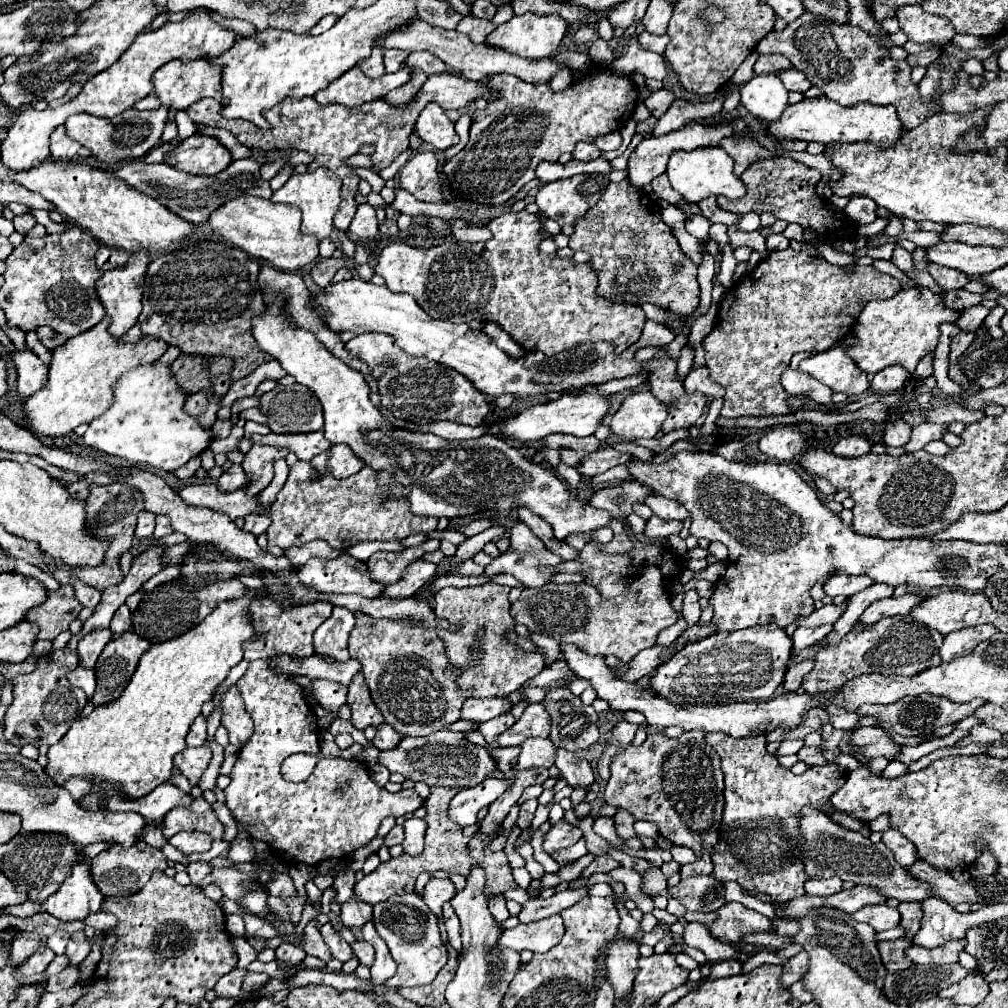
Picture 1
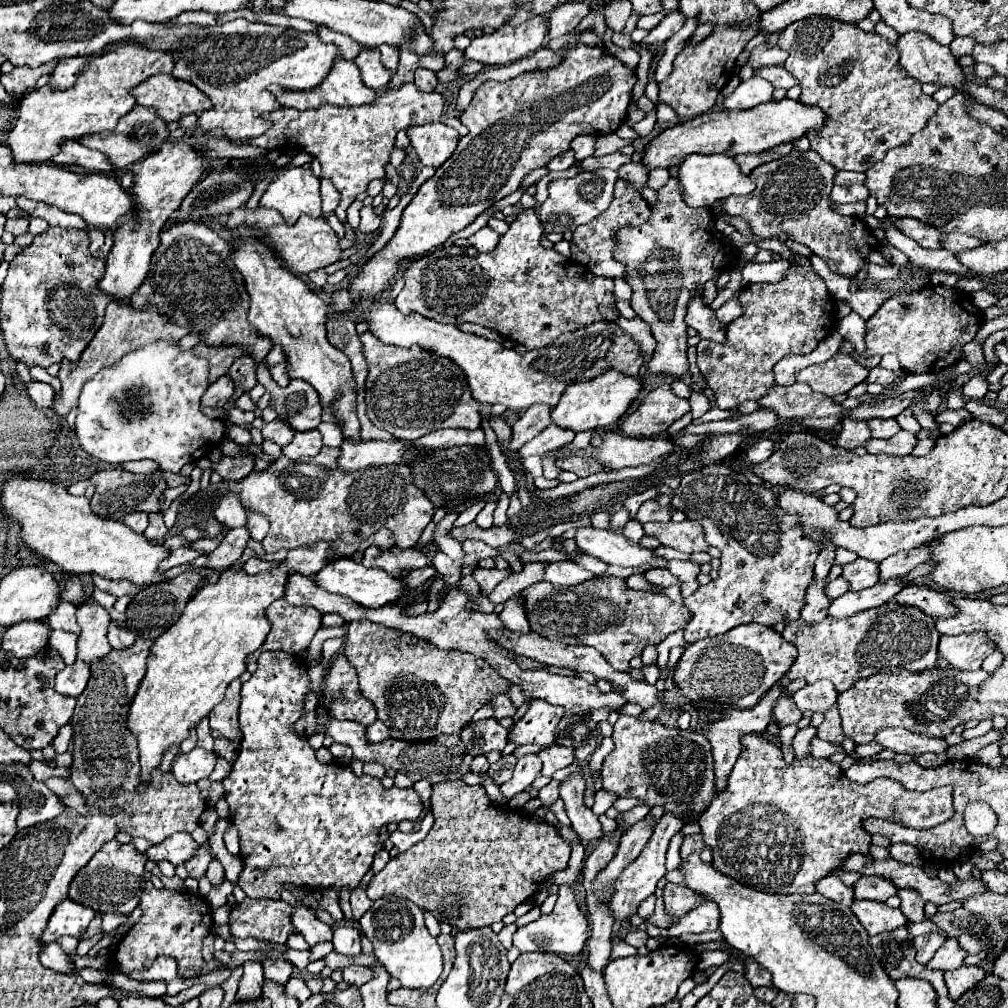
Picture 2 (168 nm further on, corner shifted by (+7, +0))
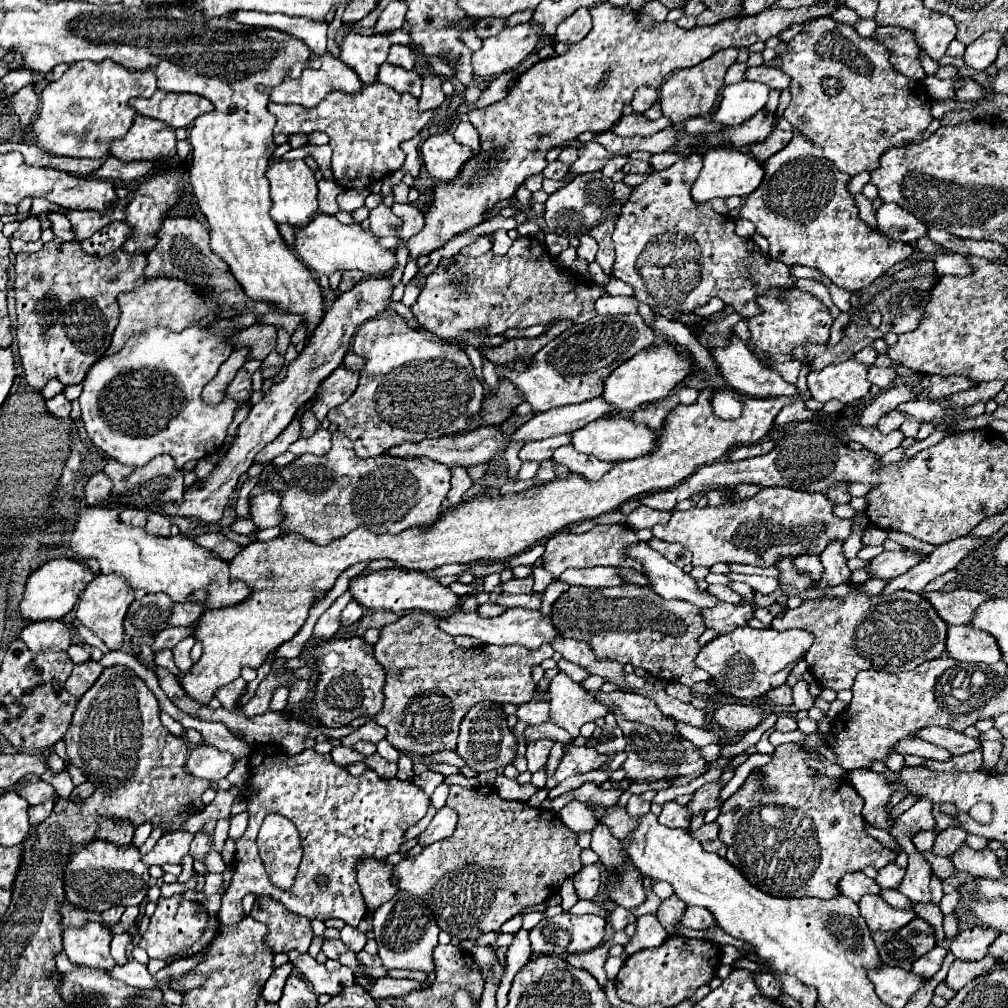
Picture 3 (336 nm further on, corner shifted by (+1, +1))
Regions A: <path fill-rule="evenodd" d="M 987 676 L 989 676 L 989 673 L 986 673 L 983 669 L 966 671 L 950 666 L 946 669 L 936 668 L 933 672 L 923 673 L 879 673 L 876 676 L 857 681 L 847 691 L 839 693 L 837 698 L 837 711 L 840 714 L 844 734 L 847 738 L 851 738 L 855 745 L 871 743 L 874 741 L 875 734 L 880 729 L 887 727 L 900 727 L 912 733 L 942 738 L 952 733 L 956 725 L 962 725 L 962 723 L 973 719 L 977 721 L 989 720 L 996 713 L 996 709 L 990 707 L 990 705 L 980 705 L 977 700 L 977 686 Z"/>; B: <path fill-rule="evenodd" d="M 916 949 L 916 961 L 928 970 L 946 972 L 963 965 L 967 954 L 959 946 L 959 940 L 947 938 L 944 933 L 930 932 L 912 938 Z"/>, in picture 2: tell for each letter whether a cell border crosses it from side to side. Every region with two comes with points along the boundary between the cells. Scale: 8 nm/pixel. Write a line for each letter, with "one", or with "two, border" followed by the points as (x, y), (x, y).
A: one
B: two, border (946, 937), (935, 951), (925, 964)

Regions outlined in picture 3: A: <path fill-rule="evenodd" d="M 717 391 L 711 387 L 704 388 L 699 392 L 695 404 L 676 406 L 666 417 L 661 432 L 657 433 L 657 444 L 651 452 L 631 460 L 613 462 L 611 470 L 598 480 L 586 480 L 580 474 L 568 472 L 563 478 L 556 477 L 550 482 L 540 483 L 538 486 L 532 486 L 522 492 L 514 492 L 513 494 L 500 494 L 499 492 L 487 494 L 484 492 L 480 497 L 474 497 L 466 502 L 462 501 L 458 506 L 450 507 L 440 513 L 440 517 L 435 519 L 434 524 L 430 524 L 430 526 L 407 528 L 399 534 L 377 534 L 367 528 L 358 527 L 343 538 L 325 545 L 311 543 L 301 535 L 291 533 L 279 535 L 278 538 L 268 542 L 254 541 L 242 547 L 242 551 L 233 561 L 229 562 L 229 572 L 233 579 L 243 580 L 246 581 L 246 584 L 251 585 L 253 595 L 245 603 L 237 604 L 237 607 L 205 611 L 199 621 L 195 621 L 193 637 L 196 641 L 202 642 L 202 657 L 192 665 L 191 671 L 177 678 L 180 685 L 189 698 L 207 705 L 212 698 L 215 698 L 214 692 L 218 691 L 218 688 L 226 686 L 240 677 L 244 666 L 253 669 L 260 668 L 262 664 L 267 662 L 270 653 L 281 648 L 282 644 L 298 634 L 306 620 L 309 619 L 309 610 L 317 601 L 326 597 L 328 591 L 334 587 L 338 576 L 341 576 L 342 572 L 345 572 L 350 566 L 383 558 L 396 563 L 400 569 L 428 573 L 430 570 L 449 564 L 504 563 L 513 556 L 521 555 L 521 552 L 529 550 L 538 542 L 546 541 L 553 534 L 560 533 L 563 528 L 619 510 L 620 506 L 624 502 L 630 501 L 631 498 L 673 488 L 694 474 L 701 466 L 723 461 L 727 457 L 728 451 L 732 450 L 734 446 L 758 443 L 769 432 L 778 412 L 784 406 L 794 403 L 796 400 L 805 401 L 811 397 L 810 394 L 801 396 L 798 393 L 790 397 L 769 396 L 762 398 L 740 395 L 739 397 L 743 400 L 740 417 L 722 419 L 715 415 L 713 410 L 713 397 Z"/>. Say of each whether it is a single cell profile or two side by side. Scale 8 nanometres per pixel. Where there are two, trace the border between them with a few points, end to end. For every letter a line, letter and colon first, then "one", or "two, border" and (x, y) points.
A: one

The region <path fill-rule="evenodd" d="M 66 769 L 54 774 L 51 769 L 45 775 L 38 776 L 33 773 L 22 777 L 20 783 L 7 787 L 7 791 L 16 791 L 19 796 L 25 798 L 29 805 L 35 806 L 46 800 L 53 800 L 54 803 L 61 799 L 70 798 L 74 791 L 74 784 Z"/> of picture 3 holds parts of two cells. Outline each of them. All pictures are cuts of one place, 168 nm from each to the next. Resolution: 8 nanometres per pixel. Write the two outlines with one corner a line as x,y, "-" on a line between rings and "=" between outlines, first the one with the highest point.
51,769
42,775
44,781
48,781
52,787
58,793
58,797
61,799
70,798
72,791
74,791
74,784
70,780
70,775
66,769
62,770
60,773
54,774
=
33,773
22,777
20,783
13,784
13,786
7,787
6,790
16,791
31,806
35,806
46,800
53,800
54,803
60,802
60,797
58,797
58,793
54,787
48,781
44,781
41,776

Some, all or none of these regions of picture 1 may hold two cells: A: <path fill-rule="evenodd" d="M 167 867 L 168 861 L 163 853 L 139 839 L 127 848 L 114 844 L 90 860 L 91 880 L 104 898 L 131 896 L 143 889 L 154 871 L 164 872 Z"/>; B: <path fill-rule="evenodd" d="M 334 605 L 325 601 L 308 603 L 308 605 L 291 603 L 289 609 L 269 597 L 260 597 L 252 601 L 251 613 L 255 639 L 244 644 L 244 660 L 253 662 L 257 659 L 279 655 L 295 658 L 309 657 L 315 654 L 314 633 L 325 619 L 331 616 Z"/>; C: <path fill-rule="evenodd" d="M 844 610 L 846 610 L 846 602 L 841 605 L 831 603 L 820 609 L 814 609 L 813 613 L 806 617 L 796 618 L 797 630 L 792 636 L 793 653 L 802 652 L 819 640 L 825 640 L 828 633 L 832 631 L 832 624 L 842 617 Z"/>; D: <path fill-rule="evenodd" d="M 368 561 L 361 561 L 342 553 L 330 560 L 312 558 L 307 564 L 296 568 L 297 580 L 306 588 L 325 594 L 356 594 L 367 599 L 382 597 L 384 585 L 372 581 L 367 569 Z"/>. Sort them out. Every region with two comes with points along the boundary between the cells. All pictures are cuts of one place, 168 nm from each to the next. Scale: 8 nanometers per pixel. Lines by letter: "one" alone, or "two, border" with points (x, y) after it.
A: one
B: one
C: two, border (797, 626), (816, 626), (823, 623), (828, 623), (831, 626)
D: one

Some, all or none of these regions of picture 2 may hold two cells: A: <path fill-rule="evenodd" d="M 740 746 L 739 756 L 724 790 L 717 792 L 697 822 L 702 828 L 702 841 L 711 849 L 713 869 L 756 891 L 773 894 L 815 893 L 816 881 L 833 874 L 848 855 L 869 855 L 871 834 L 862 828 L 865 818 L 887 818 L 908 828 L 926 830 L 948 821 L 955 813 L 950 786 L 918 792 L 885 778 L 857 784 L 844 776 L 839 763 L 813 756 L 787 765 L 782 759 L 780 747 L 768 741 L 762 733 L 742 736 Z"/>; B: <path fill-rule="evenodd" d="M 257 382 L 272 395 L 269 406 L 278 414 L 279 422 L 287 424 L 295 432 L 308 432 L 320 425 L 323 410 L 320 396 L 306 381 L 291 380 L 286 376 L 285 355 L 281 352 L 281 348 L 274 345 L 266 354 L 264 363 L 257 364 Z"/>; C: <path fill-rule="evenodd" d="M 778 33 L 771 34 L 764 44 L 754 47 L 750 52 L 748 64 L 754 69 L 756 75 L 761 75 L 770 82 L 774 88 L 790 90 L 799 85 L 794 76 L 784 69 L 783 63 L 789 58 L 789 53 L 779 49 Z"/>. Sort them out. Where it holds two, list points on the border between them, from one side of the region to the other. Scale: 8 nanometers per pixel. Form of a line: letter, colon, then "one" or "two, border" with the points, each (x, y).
A: one
B: two, border (264, 363), (271, 377), (281, 386), (286, 385), (291, 380)
C: two, border (782, 65), (763, 66), (755, 71)

